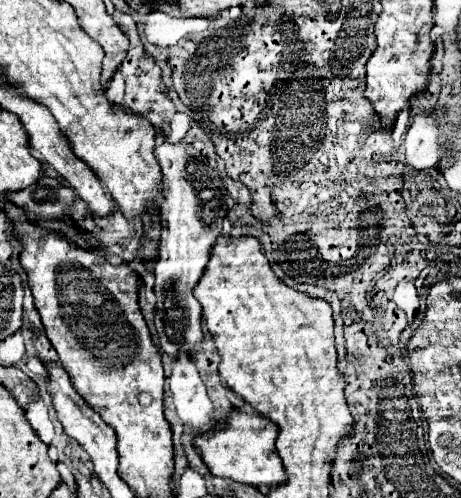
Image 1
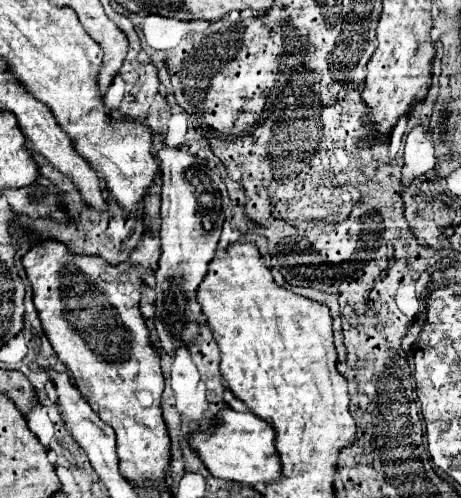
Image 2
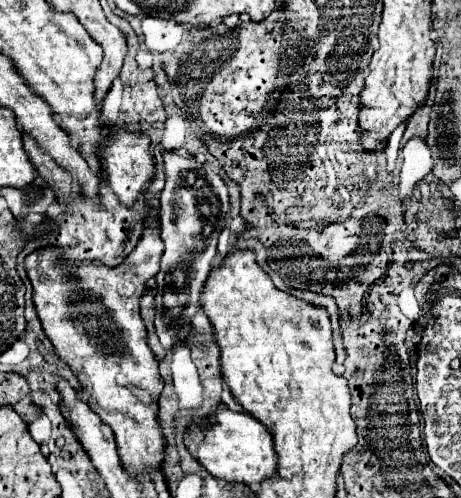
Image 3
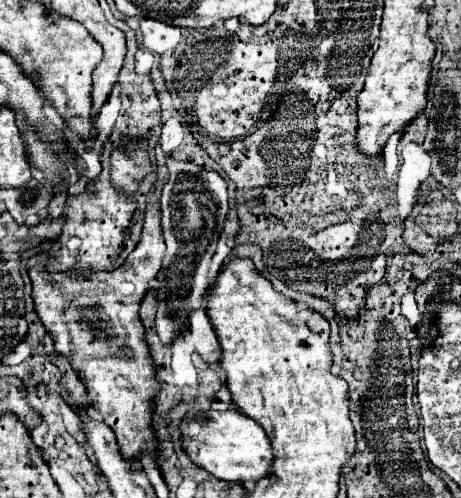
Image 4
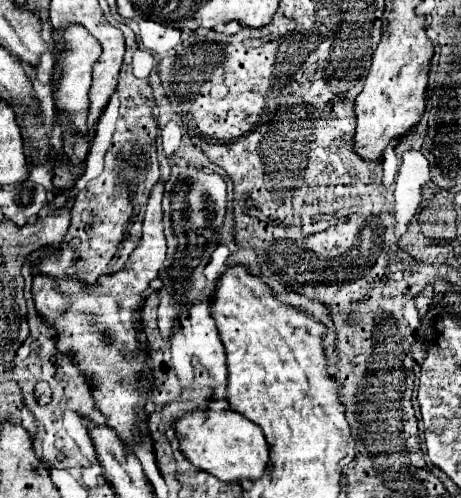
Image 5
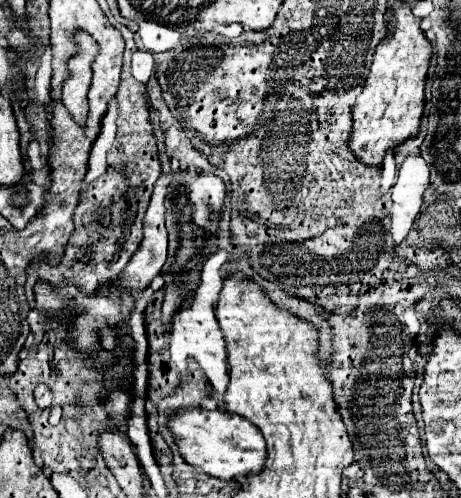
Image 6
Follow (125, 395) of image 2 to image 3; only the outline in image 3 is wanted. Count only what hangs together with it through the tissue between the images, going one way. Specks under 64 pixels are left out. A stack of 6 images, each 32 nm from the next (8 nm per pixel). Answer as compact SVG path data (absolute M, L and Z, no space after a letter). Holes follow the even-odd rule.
M148 210L142 238L136 246L136 260L126 260L116 268L100 268L100 264L78 264L72 268L56 268L56 260L60 260L58 248L44 248L26 258L28 278L34 288L34 306L38 318L44 326L46 336L52 340L56 354L68 362L72 372L82 384L82 400L108 424L116 434L118 452L122 464L128 468L140 468L148 472L150 468L160 470L164 460L164 436L158 424L158 396L164 388L158 362L148 346L146 328L140 318L140 296L146 290L146 282L154 278L160 270L160 258L164 254L164 242L160 238L158 228L158 212Z

